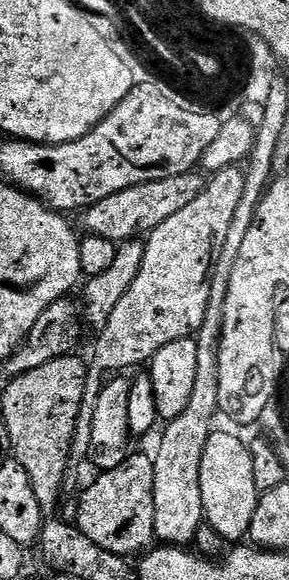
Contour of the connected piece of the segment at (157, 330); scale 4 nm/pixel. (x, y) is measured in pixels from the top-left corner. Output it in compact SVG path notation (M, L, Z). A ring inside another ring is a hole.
M241 166L223 168L206 181L203 192L195 196L187 208L175 212L159 228L147 235L143 268L139 268L139 276L135 276L135 284L127 288L123 300L115 304L115 312L111 312L111 320L100 327L97 343L93 346L93 362L101 370L109 372L129 372L132 366L144 367L152 362L159 348L171 344L174 340L183 340L196 335L203 324L203 316L207 316L207 304L211 300L211 280L215 272L215 264L219 264L223 244L227 241L227 231L231 229L231 219L235 216L237 205L243 197L245 171Z

